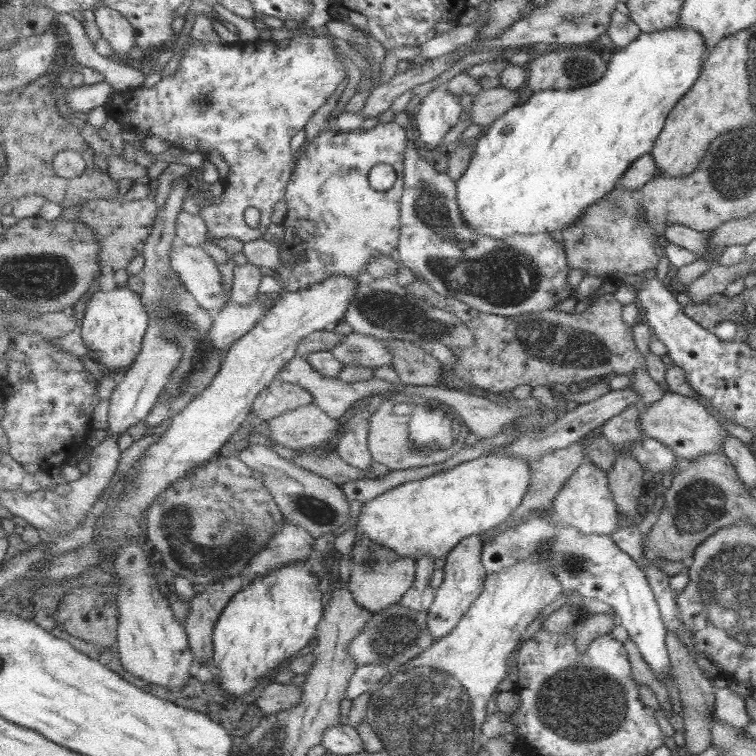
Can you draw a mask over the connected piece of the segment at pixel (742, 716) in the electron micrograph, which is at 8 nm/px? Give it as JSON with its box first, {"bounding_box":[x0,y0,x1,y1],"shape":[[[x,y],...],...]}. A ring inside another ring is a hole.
{"bounding_box":[714,687,751,728],"shape":[[[728,687],[714,690],[714,716],[733,728],[745,728],[751,720],[745,710],[745,698]]]}

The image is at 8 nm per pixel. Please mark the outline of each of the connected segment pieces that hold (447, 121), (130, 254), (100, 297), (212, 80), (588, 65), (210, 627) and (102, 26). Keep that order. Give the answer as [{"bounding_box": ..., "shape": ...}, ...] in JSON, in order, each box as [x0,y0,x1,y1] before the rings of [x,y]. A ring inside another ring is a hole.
[{"bounding_box":[412,86,463,149],"shape":[[[439,86],[421,99],[418,112],[412,118],[418,129],[417,142],[429,149],[448,148],[443,138],[459,122],[463,112],[457,98],[459,95]]]},{"bounding_box":[77,185,159,270],"shape":[[[152,185],[151,196],[142,200],[122,202],[115,198],[99,198],[81,206],[82,209],[77,218],[87,226],[91,226],[96,232],[96,237],[100,238],[101,270],[105,266],[110,266],[113,270],[126,269],[135,256],[144,254],[143,250],[159,212],[154,198],[156,193],[157,190]]]},{"bounding_box":[80,285,151,377],"shape":[[[125,285],[107,292],[97,291],[87,302],[80,330],[90,350],[88,355],[104,366],[104,374],[118,372],[116,376],[120,377],[142,351],[145,333],[151,324],[151,314],[144,306],[141,296]]]},{"bounding_box":[105,27,347,243],"shape":[[[324,27],[312,29],[312,31],[316,32],[313,33],[313,35],[310,33],[310,35],[299,34],[293,36],[286,48],[279,48],[279,44],[270,41],[267,36],[260,36],[253,41],[238,41],[235,43],[225,43],[222,40],[221,43],[192,41],[187,45],[185,53],[179,61],[178,68],[173,74],[161,78],[161,80],[152,87],[145,88],[140,86],[135,90],[114,94],[107,104],[105,110],[108,116],[117,119],[128,130],[136,131],[144,138],[161,138],[161,140],[171,143],[172,146],[187,150],[189,153],[199,152],[205,155],[215,149],[223,160],[226,161],[230,167],[231,181],[225,185],[224,193],[219,198],[221,202],[217,205],[205,206],[200,210],[200,215],[208,226],[211,238],[233,236],[243,243],[257,241],[259,238],[262,238],[265,231],[269,228],[269,225],[272,224],[271,222],[273,222],[273,220],[271,220],[271,218],[273,218],[275,206],[277,206],[277,202],[281,202],[285,199],[289,181],[296,169],[295,158],[293,158],[293,153],[291,153],[291,140],[293,140],[293,136],[295,136],[297,132],[304,130],[305,126],[307,126],[307,122],[315,116],[315,112],[317,112],[323,104],[327,104],[329,96],[331,96],[331,94],[335,92],[335,88],[343,82],[343,78],[347,77],[347,72],[343,69],[341,62],[335,57],[333,48],[336,47],[333,45],[333,42],[331,39],[320,35],[323,29]],[[247,208],[255,208],[260,212],[261,217],[258,227],[251,228],[251,226],[245,222],[245,210],[247,210]]]},{"bounding_box":[526,42,606,92],"shape":[[[537,42],[533,45],[531,59],[526,65],[528,81],[526,92],[539,92],[547,89],[571,89],[587,86],[595,82],[605,72],[606,62],[599,57],[601,47],[580,47],[571,44],[545,44]]]},{"bounding_box":[184,576,246,664],"shape":[[[242,576],[225,577],[212,585],[204,586],[205,590],[195,594],[189,600],[189,617],[184,628],[188,632],[189,644],[197,662],[210,664],[215,654],[213,636],[215,626],[231,602],[246,585]]]},{"bounding_box":[93,6,138,55],"shape":[[[97,6],[93,13],[101,36],[109,41],[117,55],[128,55],[133,48],[138,48],[135,26],[124,14],[103,6]]]}]

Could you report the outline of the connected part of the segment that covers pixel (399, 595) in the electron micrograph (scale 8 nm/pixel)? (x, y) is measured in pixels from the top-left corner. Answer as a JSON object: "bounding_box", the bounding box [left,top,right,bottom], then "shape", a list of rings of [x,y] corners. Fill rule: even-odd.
{"bounding_box":[348,536,417,614],"shape":[[[366,536],[353,545],[351,554],[352,570],[348,587],[356,601],[373,614],[397,605],[416,581],[417,559],[400,556],[388,546],[381,546],[379,542],[373,542]]]}

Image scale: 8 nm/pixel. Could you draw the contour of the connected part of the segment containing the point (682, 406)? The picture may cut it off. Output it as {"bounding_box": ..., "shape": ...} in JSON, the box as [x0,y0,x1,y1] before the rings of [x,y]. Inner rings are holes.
{"bounding_box":[637,393,726,461],"shape":[[[663,393],[662,397],[652,402],[649,407],[637,410],[638,425],[643,436],[664,444],[671,452],[679,458],[685,458],[685,461],[693,460],[702,454],[711,454],[720,452],[726,430],[715,420],[700,404],[697,404],[691,397],[677,393]]]}

